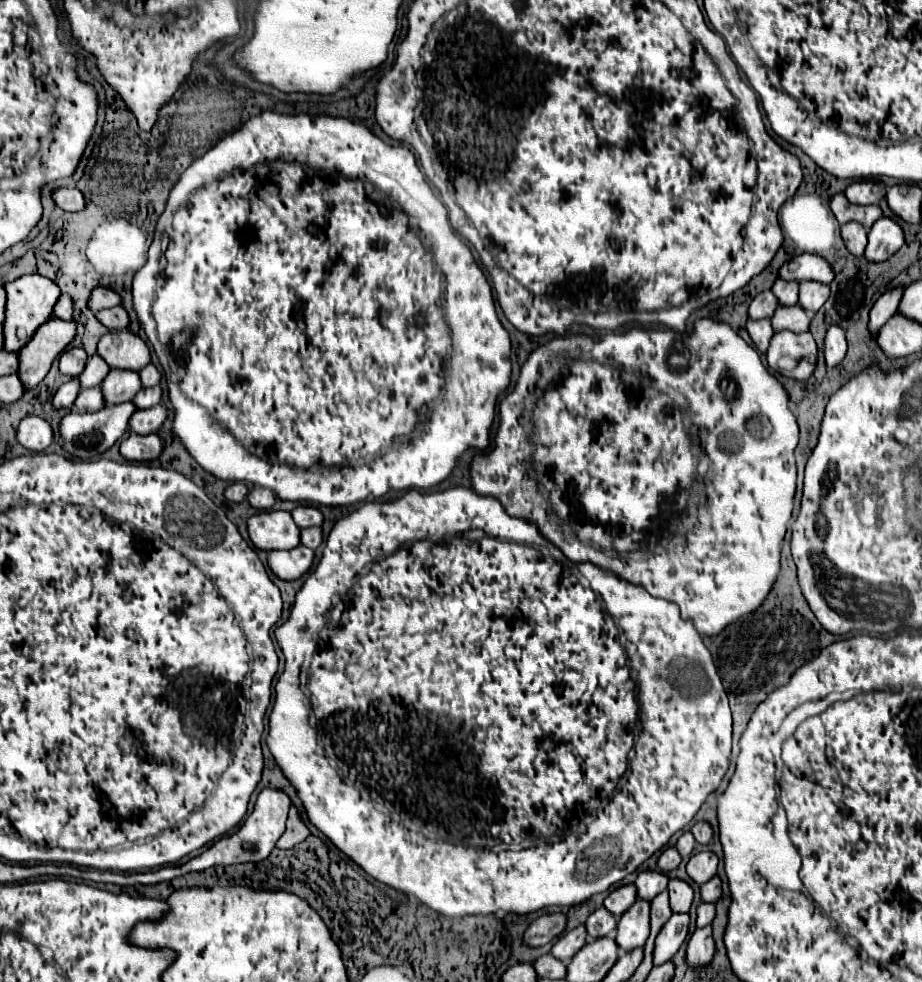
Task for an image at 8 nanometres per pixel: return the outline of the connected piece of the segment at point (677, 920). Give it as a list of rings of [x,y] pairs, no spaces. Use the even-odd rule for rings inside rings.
[[[672,915],[666,925],[662,927],[662,931],[656,937],[656,945],[654,945],[654,965],[662,965],[666,961],[670,961],[674,957],[674,953],[680,949],[680,945],[684,943],[688,935],[688,915]]]

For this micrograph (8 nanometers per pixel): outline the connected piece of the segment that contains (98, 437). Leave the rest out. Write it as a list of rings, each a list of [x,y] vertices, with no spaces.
[[[120,403],[120,405],[112,405],[112,407],[106,405],[96,413],[70,411],[60,421],[60,437],[62,437],[64,451],[82,461],[98,459],[104,451],[108,451],[124,435],[126,427],[128,427],[128,419],[134,411],[136,411],[136,407],[132,407],[132,403]]]

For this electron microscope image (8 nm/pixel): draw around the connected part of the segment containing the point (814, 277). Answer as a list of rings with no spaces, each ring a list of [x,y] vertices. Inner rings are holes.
[[[800,255],[794,259],[798,263],[796,271],[788,271],[786,265],[780,267],[778,277],[788,281],[818,281],[818,283],[830,283],[832,281],[832,267],[824,263],[818,255]]]

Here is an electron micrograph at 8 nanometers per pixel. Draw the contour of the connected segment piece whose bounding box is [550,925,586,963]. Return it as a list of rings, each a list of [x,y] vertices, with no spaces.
[[[578,925],[576,929],[564,933],[552,947],[552,955],[564,963],[568,963],[572,959],[572,955],[576,955],[576,951],[584,945],[584,939],[586,939],[586,931],[584,931],[584,925]]]

